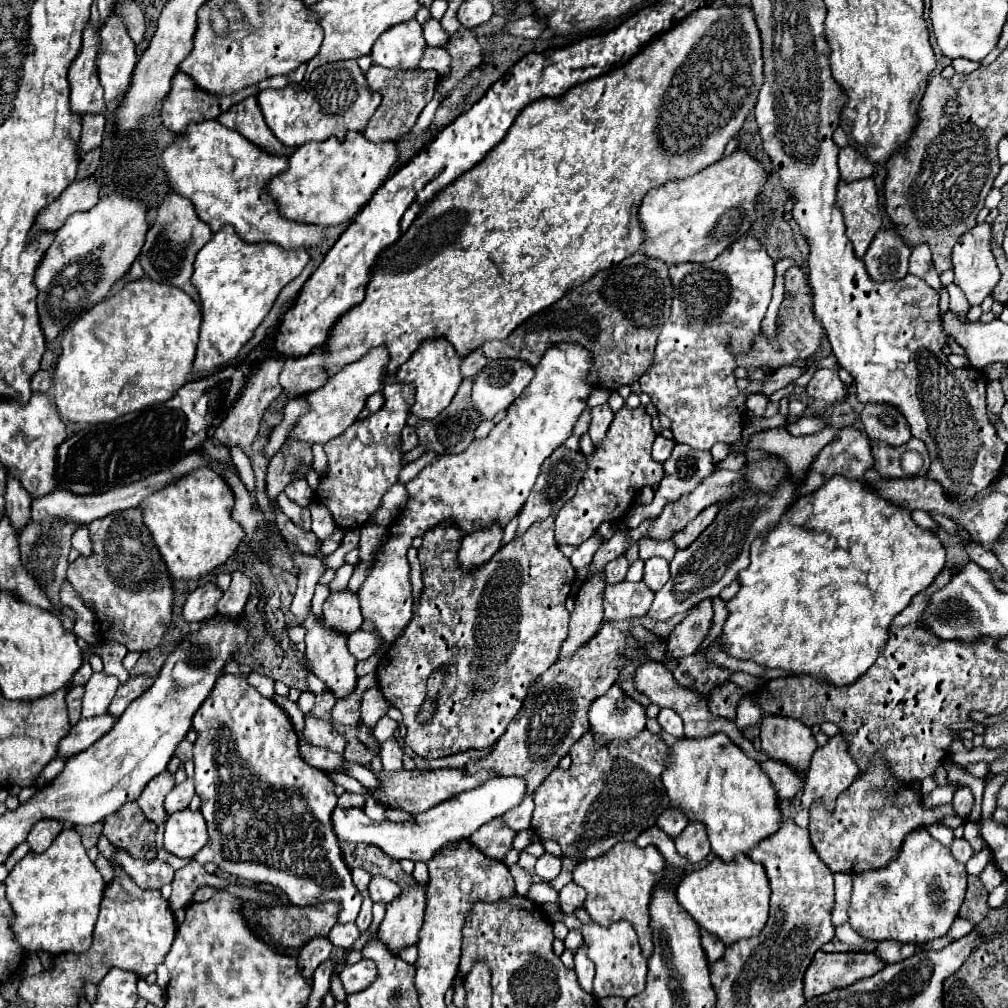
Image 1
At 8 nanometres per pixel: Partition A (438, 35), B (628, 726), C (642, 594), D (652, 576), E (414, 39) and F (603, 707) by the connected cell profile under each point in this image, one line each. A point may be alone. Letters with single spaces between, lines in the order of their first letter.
A
B F
C
D
E

